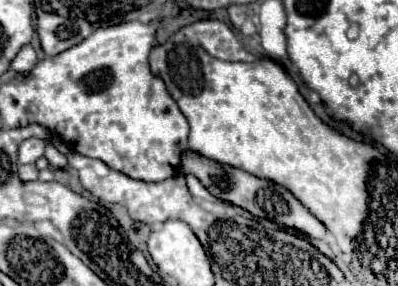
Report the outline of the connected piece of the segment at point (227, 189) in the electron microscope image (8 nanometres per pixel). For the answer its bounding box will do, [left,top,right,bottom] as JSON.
[178,150,326,240]

